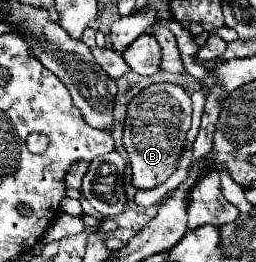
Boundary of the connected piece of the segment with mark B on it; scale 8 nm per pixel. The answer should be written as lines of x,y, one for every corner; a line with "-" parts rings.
154,83
142,89
130,103
124,121
124,147
132,163
132,185
136,189
154,189
164,183
184,151
186,133
192,119
192,99
184,87
174,83

